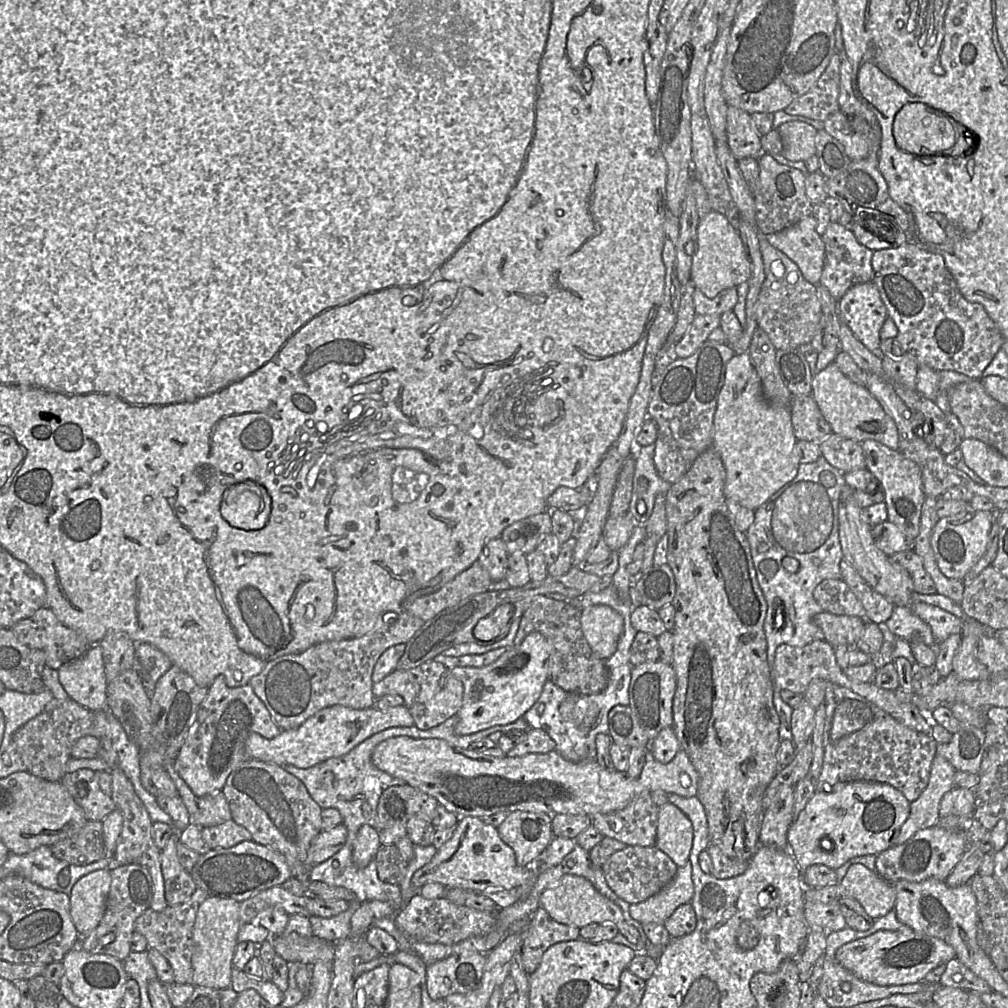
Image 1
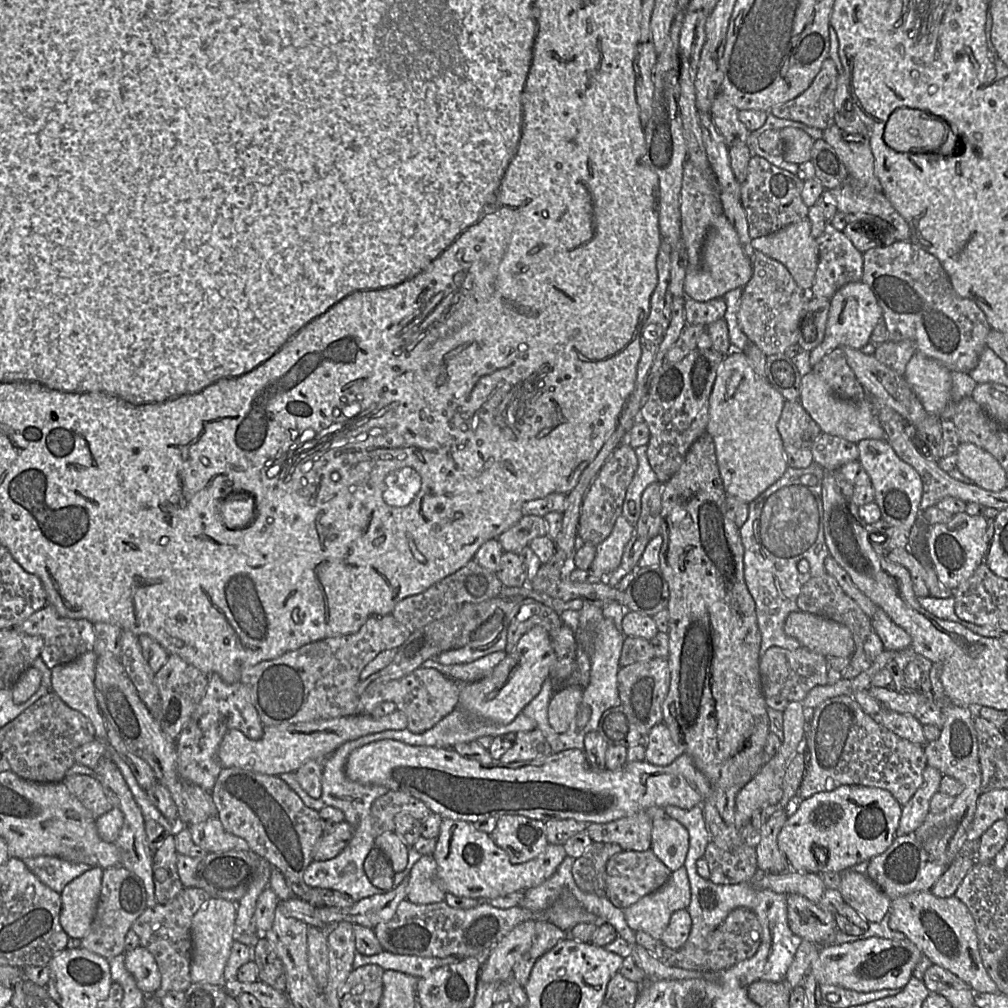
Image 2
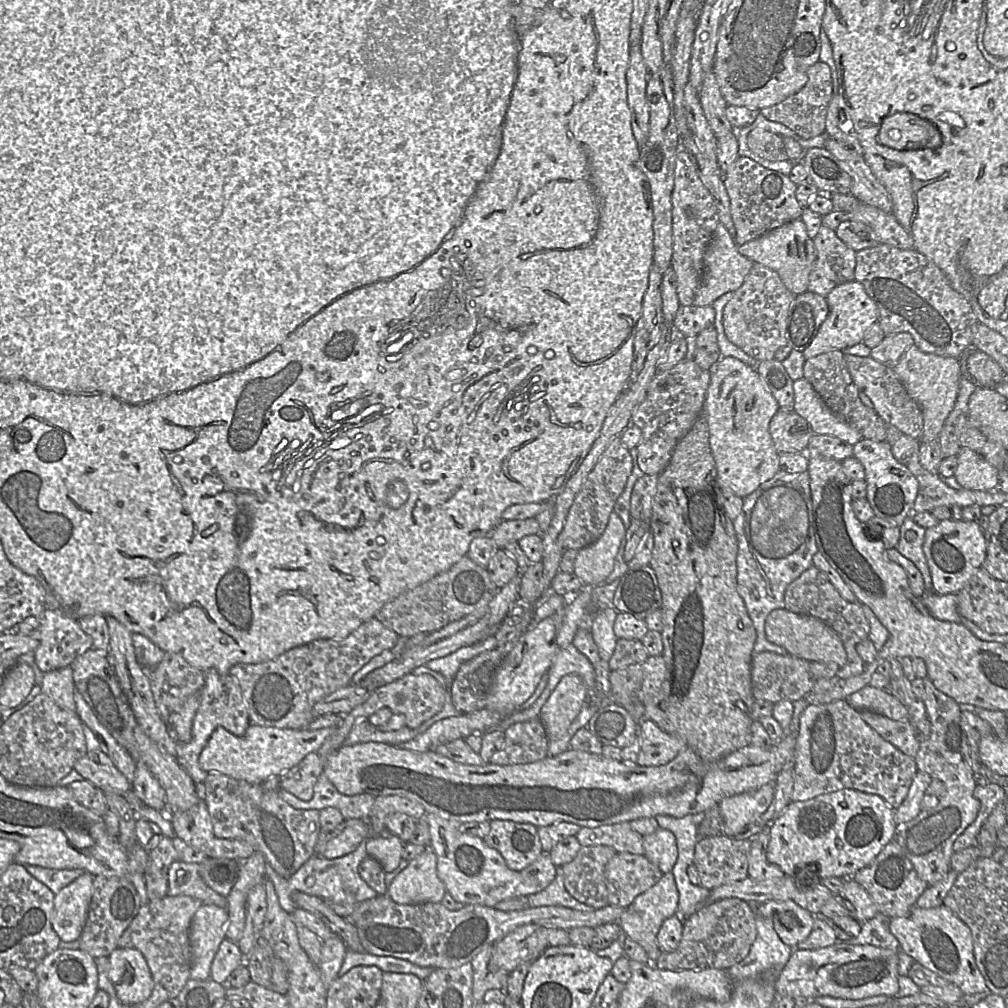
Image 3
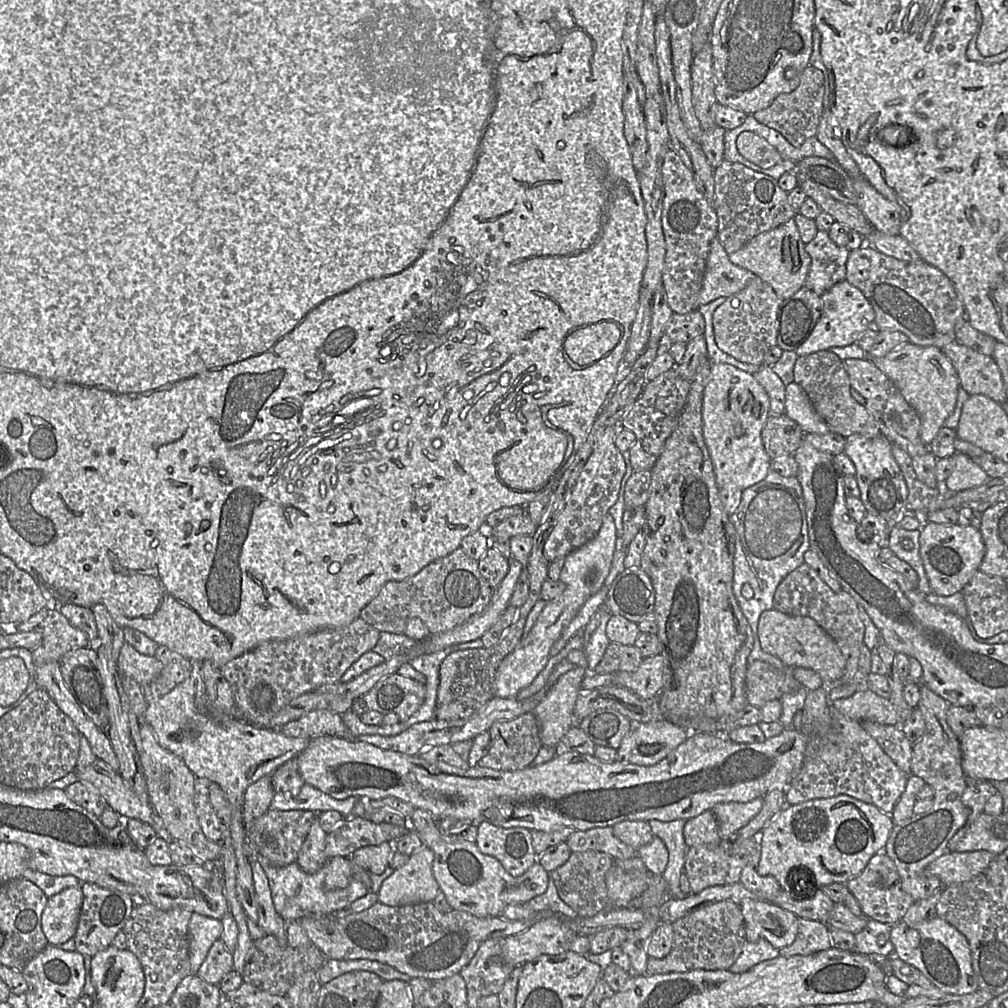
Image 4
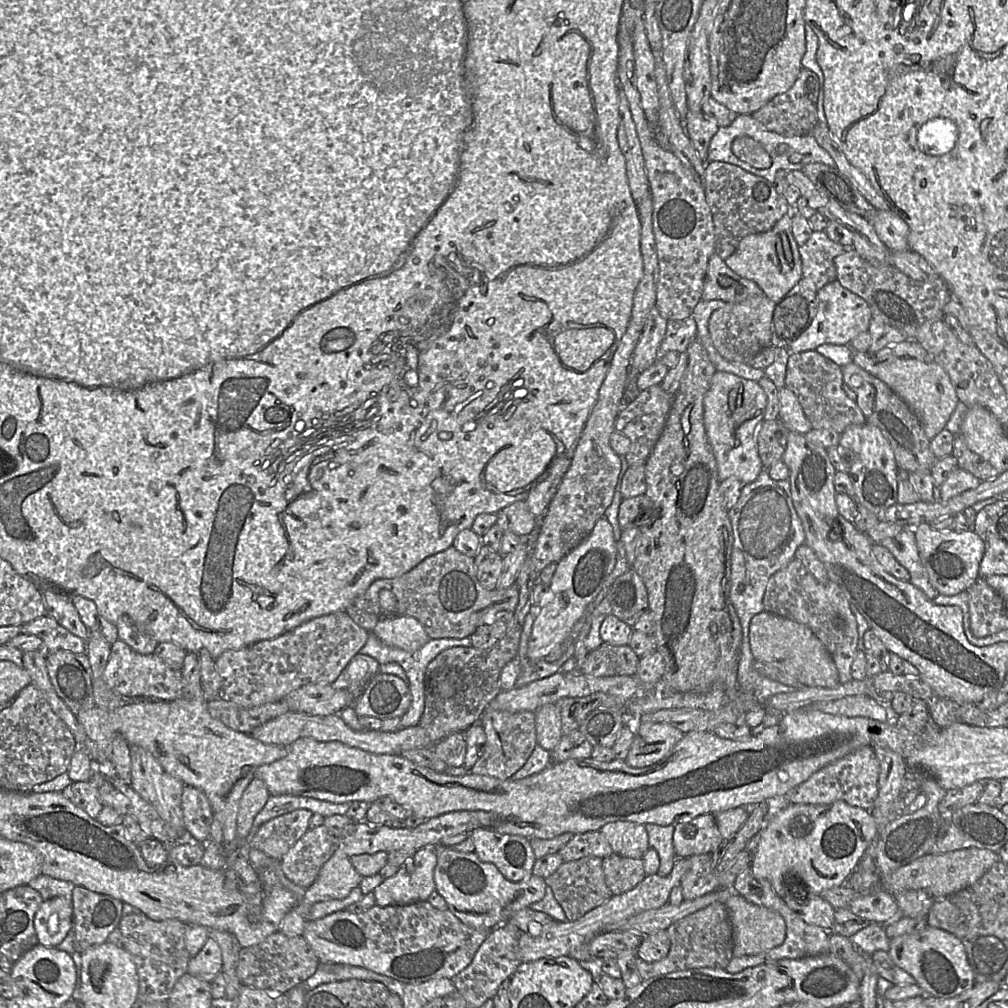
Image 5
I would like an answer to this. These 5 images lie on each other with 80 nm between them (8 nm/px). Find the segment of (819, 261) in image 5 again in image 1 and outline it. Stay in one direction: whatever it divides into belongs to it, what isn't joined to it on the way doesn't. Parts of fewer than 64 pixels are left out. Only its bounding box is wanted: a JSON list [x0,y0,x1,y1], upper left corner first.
[819,222,874,300]

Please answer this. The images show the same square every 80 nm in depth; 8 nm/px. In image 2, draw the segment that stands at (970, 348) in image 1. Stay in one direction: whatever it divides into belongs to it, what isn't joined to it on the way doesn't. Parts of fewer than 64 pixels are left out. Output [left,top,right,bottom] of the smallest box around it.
[861,241,991,373]

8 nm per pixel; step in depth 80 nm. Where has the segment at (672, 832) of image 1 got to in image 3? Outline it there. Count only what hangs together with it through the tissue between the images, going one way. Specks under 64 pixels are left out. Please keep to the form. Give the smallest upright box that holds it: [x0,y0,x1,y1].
[643,827,678,874]

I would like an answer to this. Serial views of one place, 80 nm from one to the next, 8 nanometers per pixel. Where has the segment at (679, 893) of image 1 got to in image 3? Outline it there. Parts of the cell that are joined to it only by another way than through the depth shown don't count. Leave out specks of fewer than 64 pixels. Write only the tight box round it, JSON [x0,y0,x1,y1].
[618,872,679,962]

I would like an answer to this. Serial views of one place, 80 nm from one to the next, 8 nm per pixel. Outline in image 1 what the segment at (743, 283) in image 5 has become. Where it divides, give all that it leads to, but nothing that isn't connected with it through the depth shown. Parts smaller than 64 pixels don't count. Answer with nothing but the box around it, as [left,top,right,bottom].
[690,210,750,298]

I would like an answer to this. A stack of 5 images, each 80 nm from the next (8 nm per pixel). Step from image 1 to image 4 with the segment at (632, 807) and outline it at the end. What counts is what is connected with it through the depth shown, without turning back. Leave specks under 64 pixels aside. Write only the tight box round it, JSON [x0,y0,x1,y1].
[566,826,638,860]

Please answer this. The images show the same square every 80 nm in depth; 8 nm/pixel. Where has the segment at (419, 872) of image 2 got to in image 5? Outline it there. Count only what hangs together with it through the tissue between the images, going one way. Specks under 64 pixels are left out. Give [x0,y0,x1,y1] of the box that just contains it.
[373,847,435,906]

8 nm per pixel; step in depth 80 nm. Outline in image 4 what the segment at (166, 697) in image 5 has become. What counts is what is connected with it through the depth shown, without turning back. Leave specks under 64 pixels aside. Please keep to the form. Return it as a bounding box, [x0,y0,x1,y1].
[117,642,162,687]

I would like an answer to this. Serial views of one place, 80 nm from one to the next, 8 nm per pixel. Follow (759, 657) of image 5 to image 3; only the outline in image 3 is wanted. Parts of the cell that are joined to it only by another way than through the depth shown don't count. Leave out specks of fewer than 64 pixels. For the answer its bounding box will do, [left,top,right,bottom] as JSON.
[765,608,846,668]

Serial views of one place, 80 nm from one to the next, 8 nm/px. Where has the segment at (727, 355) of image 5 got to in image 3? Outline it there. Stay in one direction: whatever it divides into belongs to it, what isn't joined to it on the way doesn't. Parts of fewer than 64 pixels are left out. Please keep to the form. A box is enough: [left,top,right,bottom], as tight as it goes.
[723,262,795,362]

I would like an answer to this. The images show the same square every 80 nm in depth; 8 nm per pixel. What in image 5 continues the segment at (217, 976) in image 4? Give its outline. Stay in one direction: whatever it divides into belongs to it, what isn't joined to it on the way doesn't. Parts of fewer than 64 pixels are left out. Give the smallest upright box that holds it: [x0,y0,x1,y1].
[187,938,223,983]

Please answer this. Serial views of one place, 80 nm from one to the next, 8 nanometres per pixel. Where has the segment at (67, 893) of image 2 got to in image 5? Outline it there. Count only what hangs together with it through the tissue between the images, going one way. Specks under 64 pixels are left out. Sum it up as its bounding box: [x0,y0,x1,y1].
[34,897,73,948]

